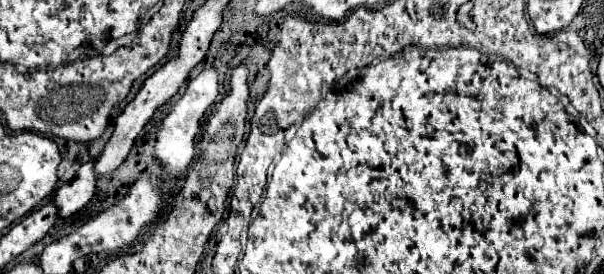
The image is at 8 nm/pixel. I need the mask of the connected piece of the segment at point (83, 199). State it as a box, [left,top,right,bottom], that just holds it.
[53,162,95,220]

